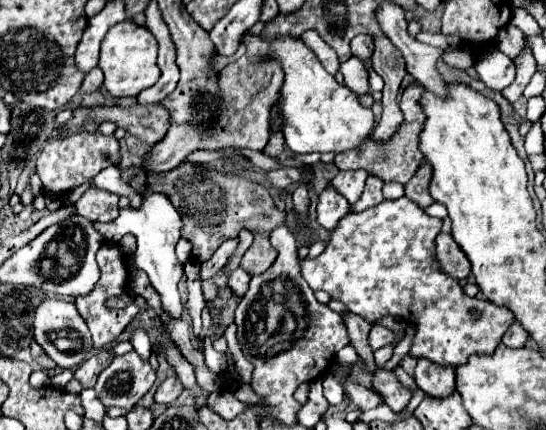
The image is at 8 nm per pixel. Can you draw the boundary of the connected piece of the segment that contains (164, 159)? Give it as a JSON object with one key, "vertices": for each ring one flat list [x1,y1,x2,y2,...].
{"vertices":[[239,58,237,62,229,64,221,72,219,88,225,98,225,112,219,118,217,126,213,128,195,128,195,126,171,126,163,140,159,140,143,158,143,174,161,174,169,172,179,166,185,156,193,150,217,150,227,146,249,148,249,150,263,150,269,138,269,108,275,104,279,96,279,88,283,82,281,64,275,60,265,62,251,62,247,58]]}

